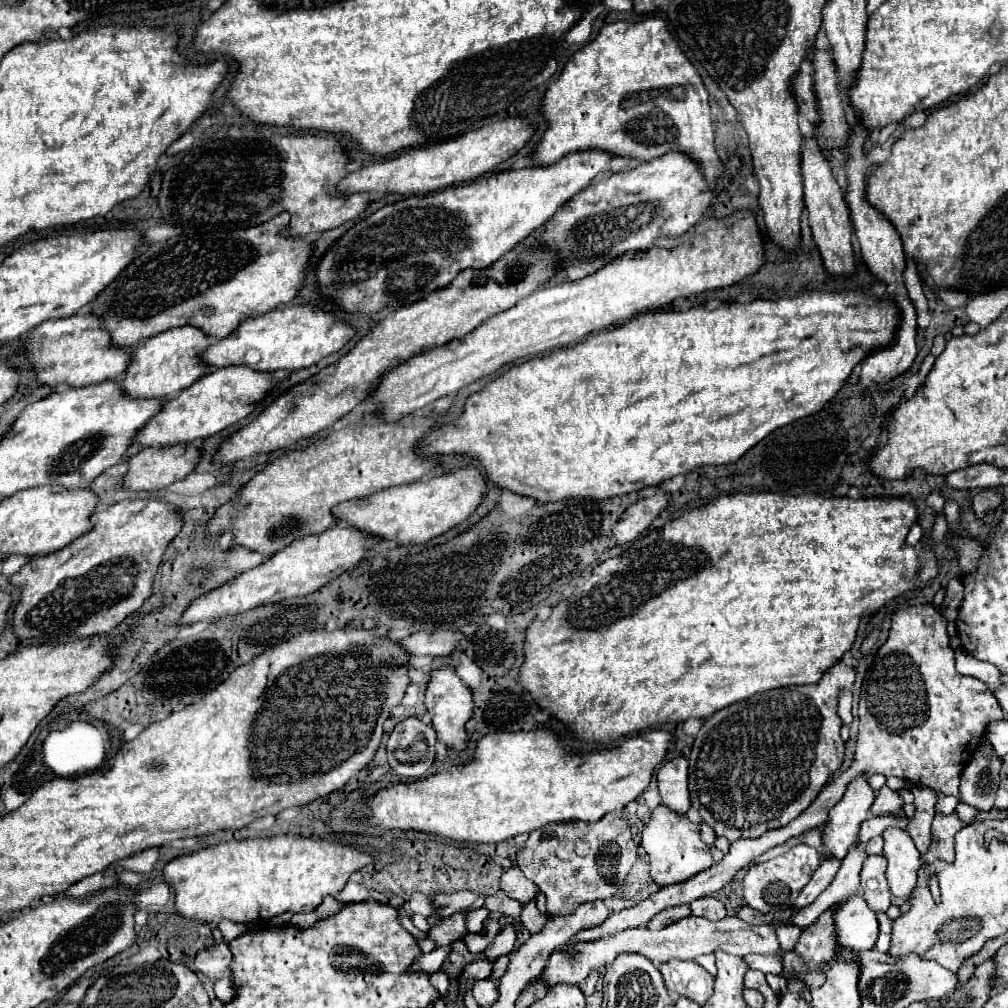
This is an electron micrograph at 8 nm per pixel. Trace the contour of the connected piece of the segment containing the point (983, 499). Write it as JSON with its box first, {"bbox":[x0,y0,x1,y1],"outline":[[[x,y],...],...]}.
{"bbox":[972,490,1002,518],"outline":[[[984,490],[972,498],[972,510],[974,510],[976,518],[984,518],[988,512],[996,510],[996,506],[1000,506],[1000,504],[1002,504],[1002,496],[998,496],[992,490]]]}

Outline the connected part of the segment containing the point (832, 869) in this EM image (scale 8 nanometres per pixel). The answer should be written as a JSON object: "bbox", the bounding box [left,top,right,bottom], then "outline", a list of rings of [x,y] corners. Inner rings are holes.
{"bbox":[794,856,842,908],"outline":[[[826,856],[820,864],[820,868],[814,872],[814,876],[810,878],[810,882],[806,884],[806,888],[800,892],[798,900],[794,902],[794,908],[802,908],[802,906],[808,906],[816,900],[816,896],[830,886],[830,882],[834,880],[838,868],[840,868],[842,860],[834,858],[834,856]]]}

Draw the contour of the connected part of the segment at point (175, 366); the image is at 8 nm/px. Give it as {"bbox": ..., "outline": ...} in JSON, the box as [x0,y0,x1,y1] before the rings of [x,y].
{"bbox":[120,326,208,398],"outline":[[[194,326],[170,328],[158,336],[146,338],[132,346],[132,360],[126,368],[120,388],[128,398],[174,398],[182,388],[188,388],[194,380],[206,374],[206,368],[198,364],[198,352],[206,348],[208,338]]]}

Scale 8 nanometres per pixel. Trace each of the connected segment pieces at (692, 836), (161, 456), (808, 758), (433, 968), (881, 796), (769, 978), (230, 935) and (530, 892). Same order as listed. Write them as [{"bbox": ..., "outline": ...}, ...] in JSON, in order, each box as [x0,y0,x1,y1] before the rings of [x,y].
[{"bbox":[642,804,714,886],"outline":[[[664,804],[656,806],[650,822],[644,826],[642,848],[650,856],[650,874],[660,886],[684,882],[714,864],[710,846],[706,846],[700,838],[700,824],[694,824],[692,820],[688,820],[686,814],[678,814]]]},{"bbox":[122,446,198,492],"outline":[[[170,446],[170,448],[142,448],[128,458],[128,472],[122,476],[122,486],[132,492],[154,492],[186,478],[198,464],[198,446]]]},{"bbox":[688,660,854,842],"outline":[[[840,660],[818,684],[784,686],[760,692],[706,718],[694,738],[692,754],[688,758],[688,788],[692,806],[700,812],[702,822],[714,828],[716,836],[724,836],[730,842],[760,836],[770,828],[786,826],[786,822],[794,820],[814,802],[818,792],[844,760],[844,742],[840,738],[842,720],[836,714],[836,706],[840,688],[850,688],[854,678],[854,668]]]},{"bbox":[410,946,450,974],"outline":[[[442,946],[442,948],[432,950],[430,954],[422,954],[422,956],[418,956],[418,958],[410,964],[410,972],[428,972],[428,974],[438,972],[440,966],[442,966],[442,962],[446,960],[446,952],[448,952],[448,948],[450,948],[450,946]]]},{"bbox":[872,786,904,816],"outline":[[[882,786],[876,792],[876,800],[872,804],[872,814],[874,816],[882,816],[882,814],[904,814],[902,812],[904,800],[900,798],[900,794],[896,790],[890,790],[888,786]]]},{"bbox":[765,973,786,995],"outline":[[[768,973],[765,975],[765,977],[768,985],[777,995],[783,995],[786,993],[786,979],[782,975]]]},{"bbox":[218,920,248,942],"outline":[[[222,920],[222,922],[218,924],[218,928],[220,928],[220,932],[224,934],[224,940],[226,940],[226,942],[234,940],[236,936],[240,936],[240,934],[244,934],[244,932],[248,930],[246,924],[238,924],[238,922],[230,922],[230,920]]]},{"bbox":[500,864,538,904],"outline":[[[512,864],[510,868],[506,868],[506,870],[502,872],[500,888],[504,890],[504,894],[506,894],[508,898],[514,898],[514,900],[518,900],[518,902],[522,902],[522,904],[534,900],[534,896],[536,896],[536,892],[538,892],[538,888],[532,884],[532,880],[528,880],[528,878],[516,868],[516,864]]]}]

